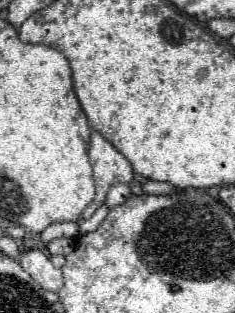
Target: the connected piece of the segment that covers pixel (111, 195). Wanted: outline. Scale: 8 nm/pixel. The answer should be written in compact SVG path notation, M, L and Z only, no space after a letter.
M116 184L116 186L112 186L112 188L108 190L106 206L108 206L108 208L112 208L112 206L116 206L116 204L122 204L128 196L132 196L130 186L128 186L128 184Z

